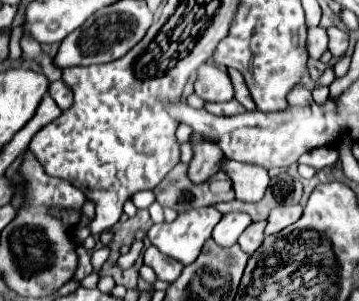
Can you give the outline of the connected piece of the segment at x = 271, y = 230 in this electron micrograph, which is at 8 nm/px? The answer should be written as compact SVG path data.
M294 204L294 206L284 206L284 208L274 208L268 216L268 226L266 226L266 234L276 234L280 230L284 230L286 226L290 226L292 222L296 222L302 216L302 206Z

